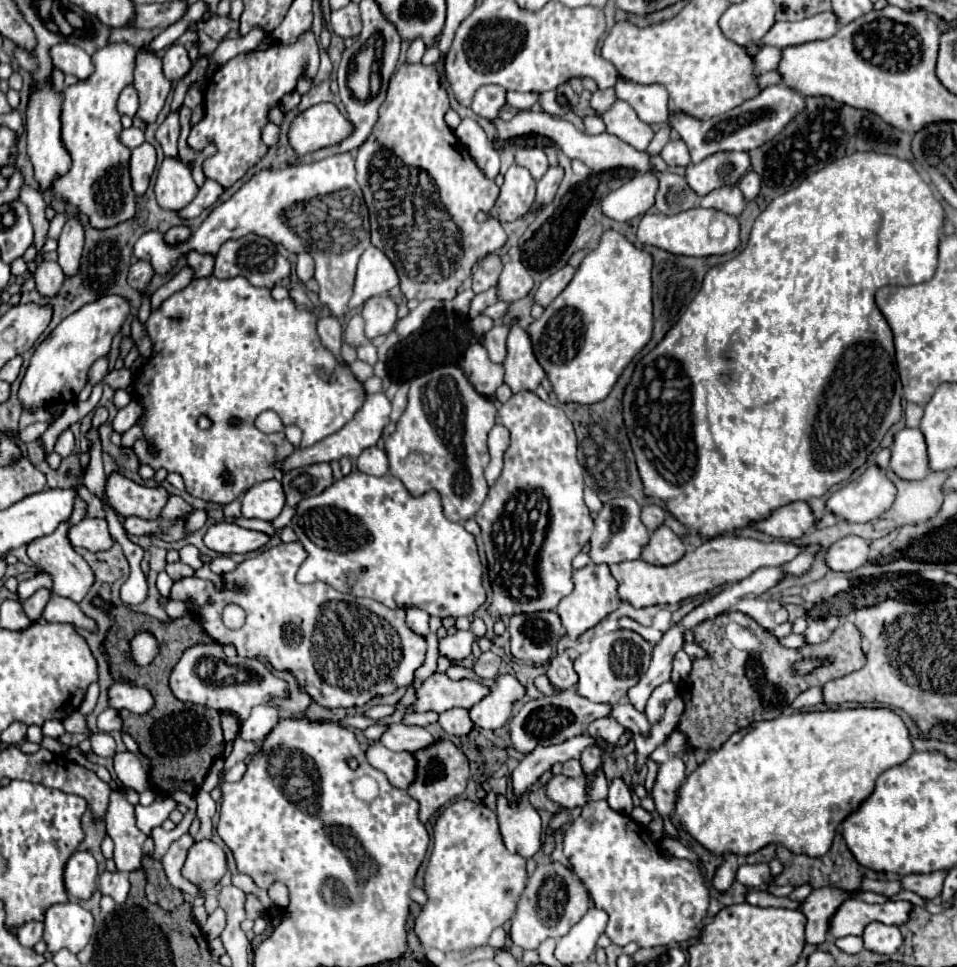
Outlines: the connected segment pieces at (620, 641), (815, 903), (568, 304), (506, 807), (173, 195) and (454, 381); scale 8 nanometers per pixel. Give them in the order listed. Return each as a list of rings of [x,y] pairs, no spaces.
[[[621,629],[621,631],[613,631],[613,633],[595,637],[591,641],[589,651],[575,659],[575,671],[579,675],[579,683],[575,687],[577,693],[595,703],[613,705],[613,703],[621,701],[627,695],[627,689],[631,689],[631,685],[635,685],[635,681],[639,681],[643,669],[651,661],[651,653],[653,653],[651,645],[635,631]]]
[[[821,887],[815,889],[803,903],[803,913],[807,917],[807,929],[805,937],[809,945],[821,945],[825,943],[829,935],[829,923],[835,911],[843,901],[851,897],[849,891],[839,887]]]
[[[605,231],[599,237],[599,245],[579,263],[571,283],[543,311],[541,319],[529,325],[527,331],[531,333],[535,357],[545,369],[559,403],[591,405],[601,401],[607,397],[611,385],[615,385],[627,363],[649,343],[653,331],[652,267],[651,253],[637,249],[617,231]]]
[[[497,795],[497,819],[505,847],[511,853],[519,853],[531,859],[541,847],[541,817],[537,809],[529,803],[527,795],[517,801]]]
[[[165,157],[157,173],[157,203],[163,209],[179,211],[193,201],[195,193],[197,185],[191,177],[191,169],[177,157]]]
[[[445,365],[429,375],[415,377],[407,409],[399,417],[397,429],[385,441],[391,475],[401,479],[413,495],[437,489],[443,499],[445,517],[465,523],[487,497],[483,469],[489,463],[487,435],[495,425],[495,413],[493,401],[475,393],[461,367]]]

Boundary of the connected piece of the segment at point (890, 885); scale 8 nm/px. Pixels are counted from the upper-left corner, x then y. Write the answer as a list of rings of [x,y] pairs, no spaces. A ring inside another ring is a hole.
[[[861,877],[861,885],[859,885],[857,893],[863,893],[863,891],[873,891],[873,893],[891,897],[891,895],[897,895],[901,891],[901,885],[899,885],[897,879],[895,881],[879,881],[879,879]]]

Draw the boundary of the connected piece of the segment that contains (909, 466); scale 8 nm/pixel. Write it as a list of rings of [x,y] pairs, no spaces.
[[[901,429],[895,433],[891,445],[891,463],[893,473],[905,481],[923,479],[929,473],[927,465],[927,445],[919,429]]]

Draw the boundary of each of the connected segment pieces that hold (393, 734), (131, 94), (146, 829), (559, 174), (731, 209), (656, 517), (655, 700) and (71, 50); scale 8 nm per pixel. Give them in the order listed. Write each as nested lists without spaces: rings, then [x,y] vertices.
[[[389,723],[387,731],[381,735],[379,741],[391,751],[413,753],[415,749],[425,749],[435,739],[425,727],[407,727],[401,723]]]
[[[129,85],[129,87],[125,87],[125,89],[121,91],[121,95],[119,95],[117,111],[119,111],[121,115],[129,115],[129,117],[133,117],[133,115],[137,113],[137,109],[139,109],[139,97],[137,97],[135,87]]]
[[[167,797],[167,799],[161,801],[161,803],[155,801],[155,803],[151,803],[149,807],[137,805],[137,807],[135,807],[137,827],[139,827],[145,835],[149,835],[151,829],[153,829],[153,827],[159,827],[159,825],[169,817],[169,813],[171,813],[175,807],[177,807],[177,803],[175,803],[171,797]]]
[[[551,167],[551,169],[543,175],[543,179],[537,183],[537,201],[535,201],[533,209],[531,209],[531,213],[537,213],[537,209],[539,209],[541,205],[547,205],[547,203],[553,201],[555,193],[557,193],[557,189],[559,189],[561,179],[563,179],[563,169],[561,169],[561,167]]]
[[[725,185],[719,189],[713,189],[701,199],[701,207],[713,207],[731,215],[741,215],[747,201],[737,185]]]
[[[647,505],[647,507],[643,507],[643,511],[641,511],[641,519],[643,519],[643,525],[647,527],[647,531],[655,531],[657,527],[663,525],[665,513],[663,513],[663,509],[657,507],[657,505]]]
[[[667,681],[667,683],[661,683],[659,687],[655,687],[655,691],[651,693],[649,701],[647,701],[647,707],[645,707],[645,715],[649,719],[649,723],[657,723],[665,711],[665,705],[677,695],[677,687]]]
[[[57,43],[49,49],[53,67],[63,71],[63,73],[71,73],[77,79],[87,79],[93,73],[93,65],[91,65],[91,57],[79,49],[73,43]]]

